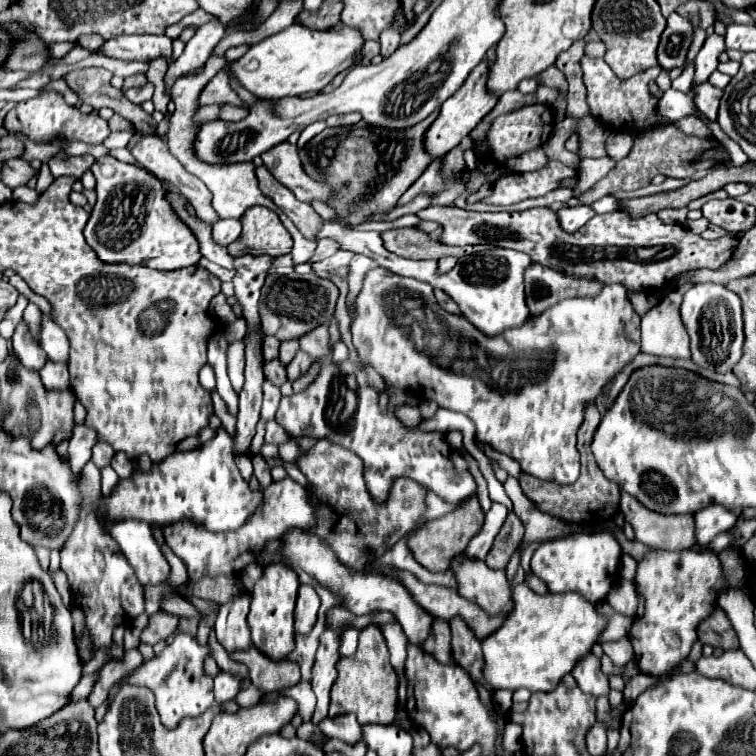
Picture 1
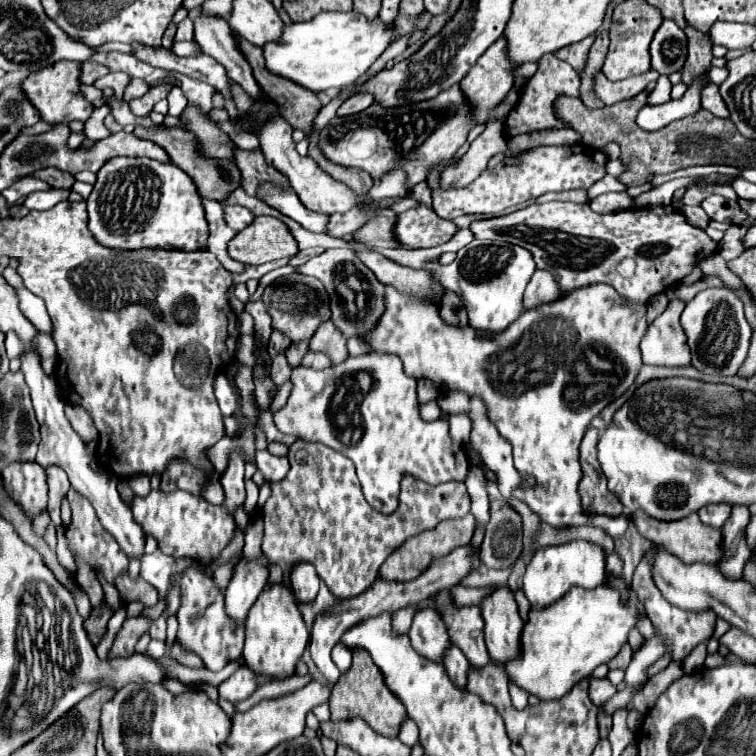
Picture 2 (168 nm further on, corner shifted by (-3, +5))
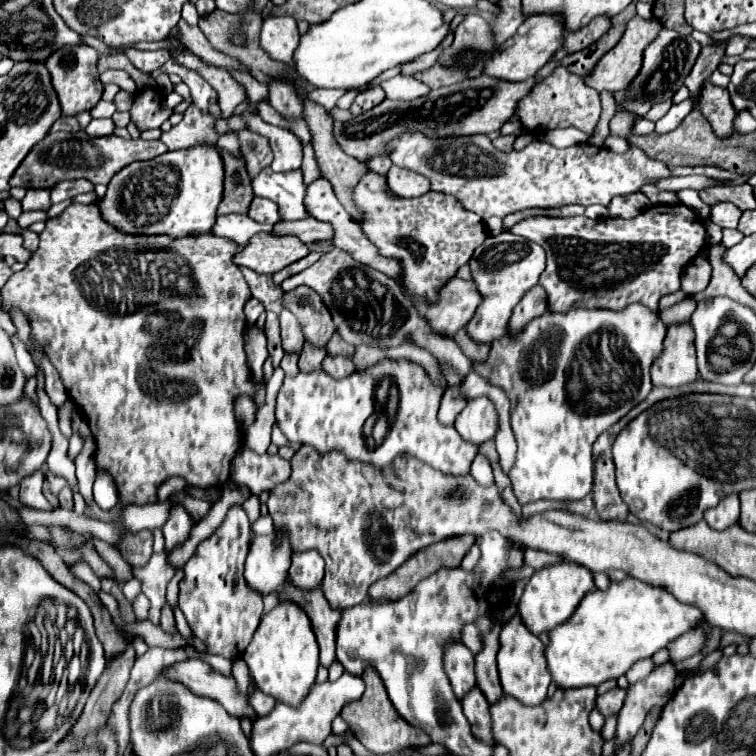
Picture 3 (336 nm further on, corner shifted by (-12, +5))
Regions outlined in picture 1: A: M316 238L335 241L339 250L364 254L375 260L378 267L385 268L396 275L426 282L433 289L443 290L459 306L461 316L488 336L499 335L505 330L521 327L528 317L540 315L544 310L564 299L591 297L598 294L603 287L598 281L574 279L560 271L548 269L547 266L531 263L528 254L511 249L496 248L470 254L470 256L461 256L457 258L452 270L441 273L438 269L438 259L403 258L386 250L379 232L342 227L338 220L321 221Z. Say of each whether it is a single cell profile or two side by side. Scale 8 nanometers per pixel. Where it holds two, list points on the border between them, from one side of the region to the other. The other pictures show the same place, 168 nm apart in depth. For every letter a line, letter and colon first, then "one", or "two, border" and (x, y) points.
A: two, border (531, 263), (524, 271), (524, 300), (531, 315)

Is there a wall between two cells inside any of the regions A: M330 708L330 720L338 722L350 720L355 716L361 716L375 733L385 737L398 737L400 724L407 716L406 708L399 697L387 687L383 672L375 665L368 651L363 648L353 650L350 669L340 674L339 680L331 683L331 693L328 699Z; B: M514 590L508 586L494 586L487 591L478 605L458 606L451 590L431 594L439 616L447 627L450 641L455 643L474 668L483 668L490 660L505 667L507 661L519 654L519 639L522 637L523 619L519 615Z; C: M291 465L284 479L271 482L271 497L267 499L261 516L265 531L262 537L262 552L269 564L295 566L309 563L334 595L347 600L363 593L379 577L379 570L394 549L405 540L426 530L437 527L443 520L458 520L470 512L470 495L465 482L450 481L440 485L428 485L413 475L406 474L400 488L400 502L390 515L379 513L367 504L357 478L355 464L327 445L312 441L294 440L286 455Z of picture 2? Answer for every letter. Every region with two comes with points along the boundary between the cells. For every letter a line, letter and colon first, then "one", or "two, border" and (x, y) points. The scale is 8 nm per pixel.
A: one
B: two, border (478, 605), (483, 619), (483, 640), (490, 659)
C: one

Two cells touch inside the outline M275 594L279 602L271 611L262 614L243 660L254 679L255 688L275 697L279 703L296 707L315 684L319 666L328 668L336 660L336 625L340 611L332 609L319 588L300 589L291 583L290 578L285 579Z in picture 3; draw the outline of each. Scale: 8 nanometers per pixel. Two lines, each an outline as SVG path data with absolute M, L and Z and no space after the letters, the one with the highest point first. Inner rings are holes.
M290 578L285 579L275 594L279 602L290 601L302 607L319 645L320 666L330 667L336 660L336 625L340 620L340 611L332 609L319 588L300 589L291 583Z
M290 601L278 602L271 611L262 614L243 660L254 679L255 688L261 693L275 697L279 703L300 706L315 684L320 666L319 645L302 607Z

